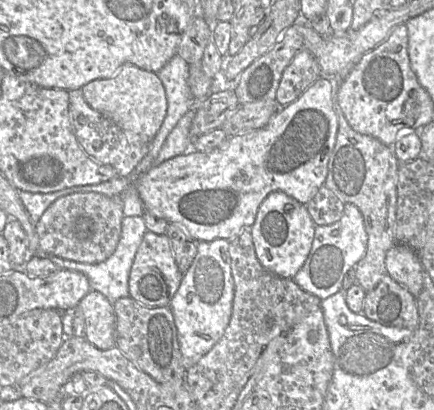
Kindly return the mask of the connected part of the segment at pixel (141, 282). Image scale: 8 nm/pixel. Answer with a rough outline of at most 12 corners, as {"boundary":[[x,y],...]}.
{"boundary":[[146,231],[128,280],[146,307],[169,306],[180,272],[167,235]]}

